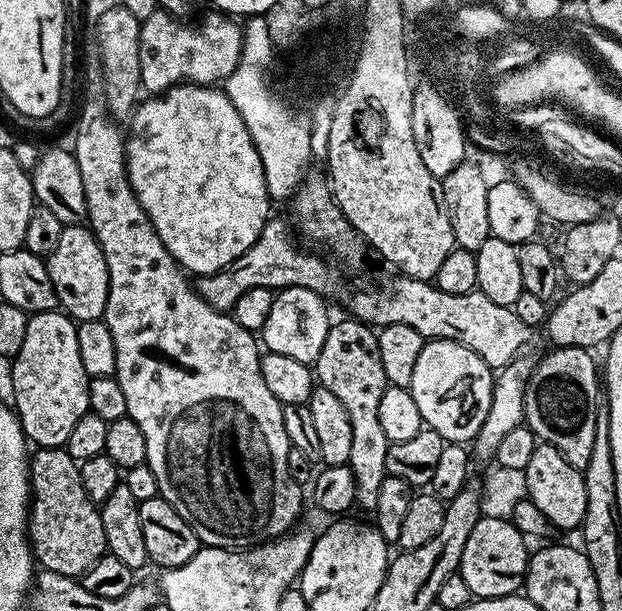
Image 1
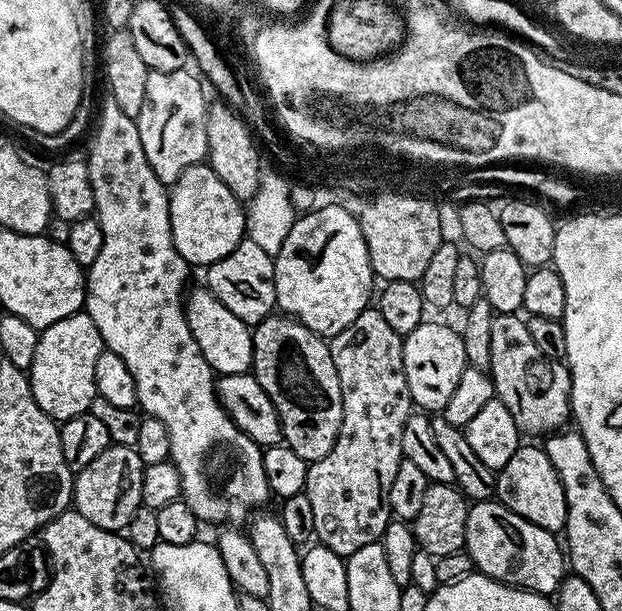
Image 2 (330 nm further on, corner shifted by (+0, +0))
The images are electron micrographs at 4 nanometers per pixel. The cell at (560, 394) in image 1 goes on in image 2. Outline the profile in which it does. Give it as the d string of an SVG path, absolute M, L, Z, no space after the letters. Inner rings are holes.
M496 314L490 326L490 375L496 387L496 399L501 400L514 414L514 422L521 433L544 432L551 434L561 431L564 423L569 423L572 414L572 375L568 372L567 363L563 359L551 360L538 346L534 346L534 338L530 338L527 323L516 314Z

